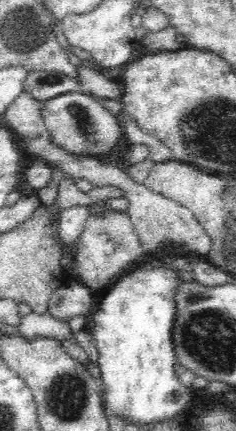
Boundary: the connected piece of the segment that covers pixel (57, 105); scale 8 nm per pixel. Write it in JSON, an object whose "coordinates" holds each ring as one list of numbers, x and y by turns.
{"coordinates":[[85,93,57,95,49,101,43,101,41,111,43,111,45,125,51,133,51,141,57,143,57,147,61,147,69,153,93,157,97,161,103,161,103,163,111,165,111,159,121,149,129,147,125,129,119,123,121,119,117,119,111,111,103,109,103,105,91,95,85,95]]}

